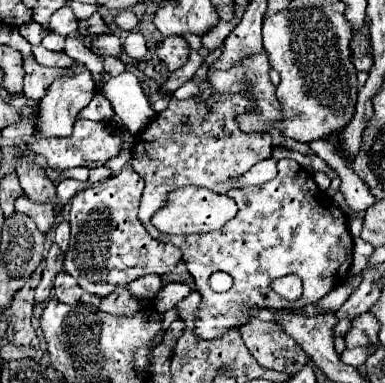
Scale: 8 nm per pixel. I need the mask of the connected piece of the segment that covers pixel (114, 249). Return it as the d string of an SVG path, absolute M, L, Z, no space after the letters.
M123 168L117 176L79 192L71 200L71 242L65 258L65 270L85 292L101 296L101 284L129 286L133 280L147 274L165 276L181 260L177 246L151 238L151 234L139 222L137 210L143 186L145 180L133 168Z

